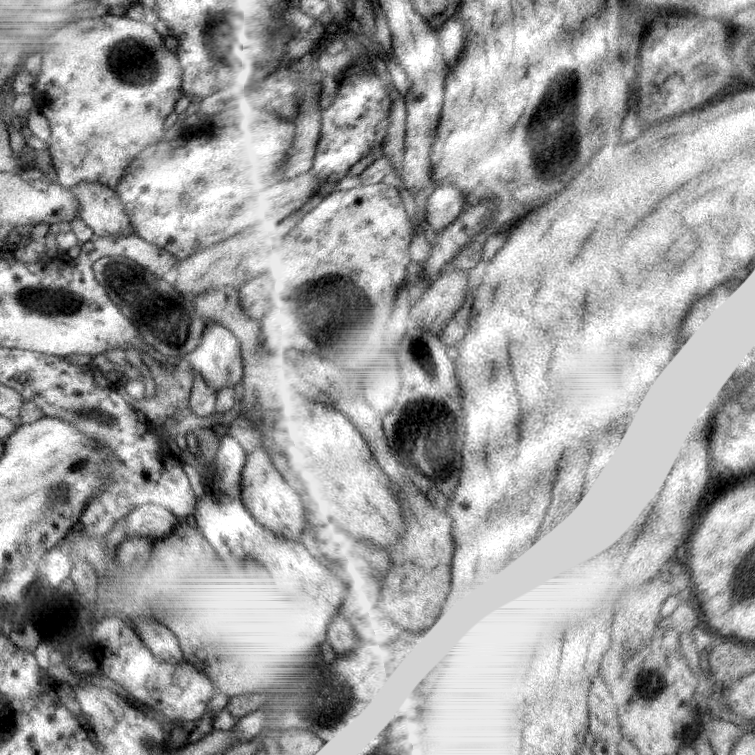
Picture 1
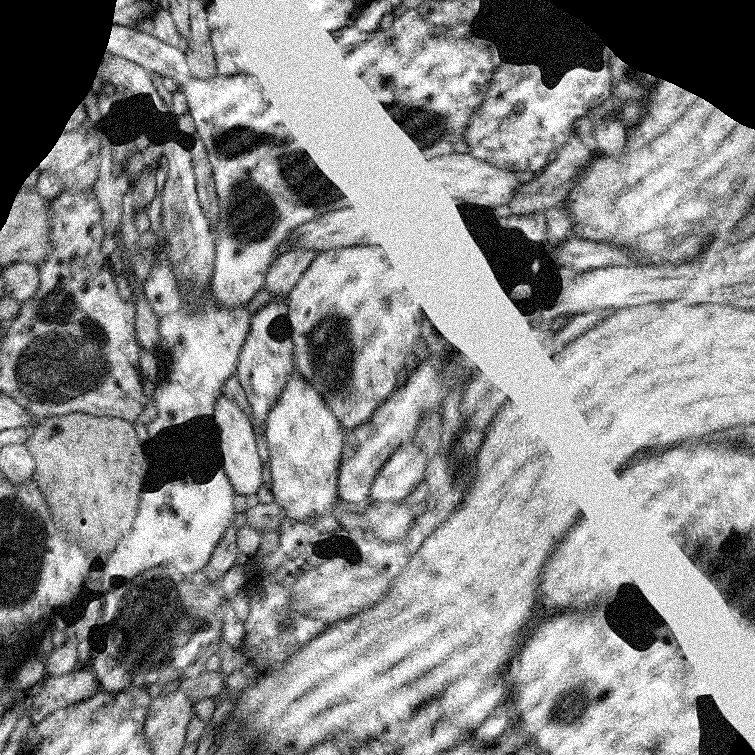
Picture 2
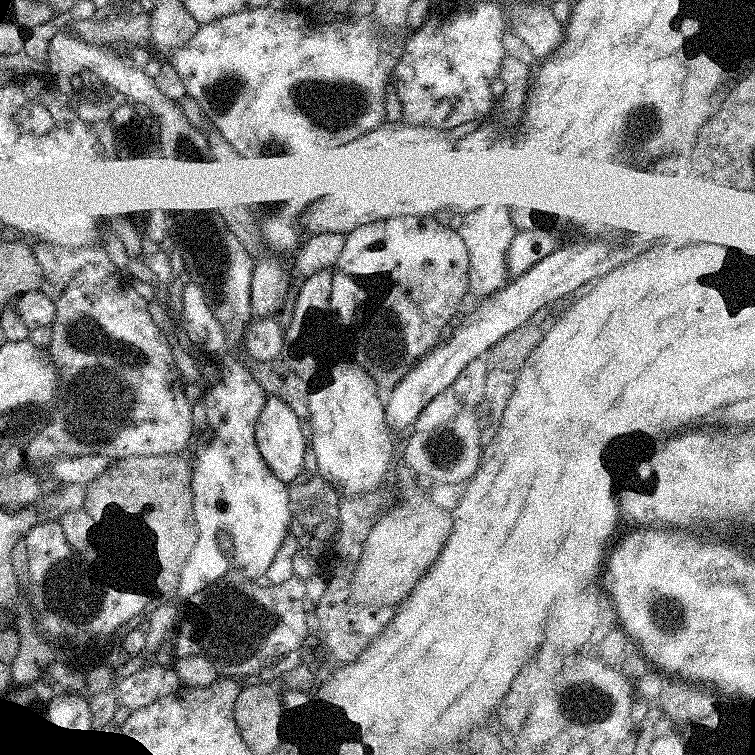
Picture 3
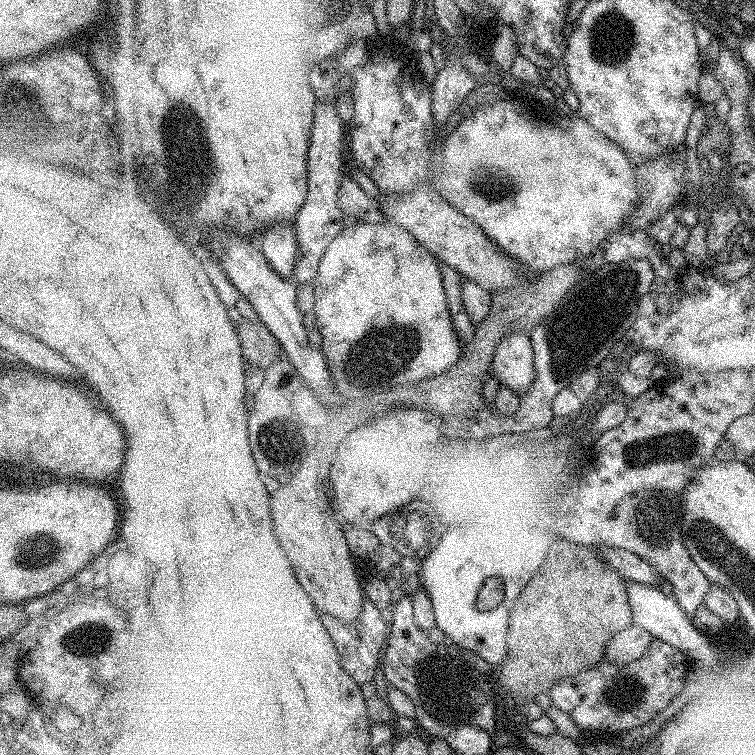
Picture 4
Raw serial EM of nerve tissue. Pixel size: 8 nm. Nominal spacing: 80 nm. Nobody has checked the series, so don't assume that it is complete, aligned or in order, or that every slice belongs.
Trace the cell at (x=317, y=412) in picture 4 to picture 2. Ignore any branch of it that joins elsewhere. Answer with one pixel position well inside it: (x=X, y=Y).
(x=403, y=473)

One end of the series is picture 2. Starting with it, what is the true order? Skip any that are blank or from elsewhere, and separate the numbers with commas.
2, 3, 4, 1

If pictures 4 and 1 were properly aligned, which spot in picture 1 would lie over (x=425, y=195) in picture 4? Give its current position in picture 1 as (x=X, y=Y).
(x=313, y=170)

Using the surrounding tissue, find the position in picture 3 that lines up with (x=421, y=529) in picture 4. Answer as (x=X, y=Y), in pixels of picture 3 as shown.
(x=305, y=501)

